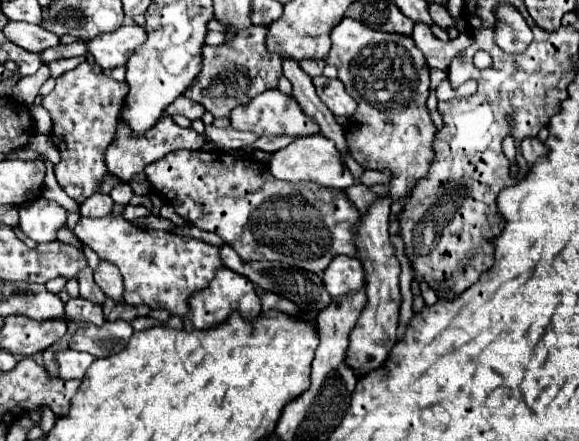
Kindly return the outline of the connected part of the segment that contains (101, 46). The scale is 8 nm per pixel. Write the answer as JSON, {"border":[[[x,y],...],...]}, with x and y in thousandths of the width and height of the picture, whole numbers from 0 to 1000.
{"border":[[[211,57],[193,75],[173,75],[152,98],[152,120],[176,156],[197,156],[218,147],[225,125],[245,93],[252,75],[238,57]]]}

